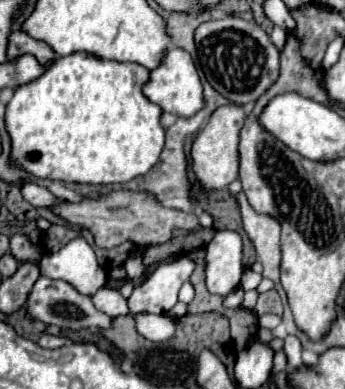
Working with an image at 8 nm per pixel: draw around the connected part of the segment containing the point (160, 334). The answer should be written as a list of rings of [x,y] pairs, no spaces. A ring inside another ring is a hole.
[[[140,313],[134,315],[136,319],[136,329],[142,337],[162,343],[168,341],[170,337],[174,337],[176,333],[176,323],[172,317],[168,315],[152,315],[152,313]]]

